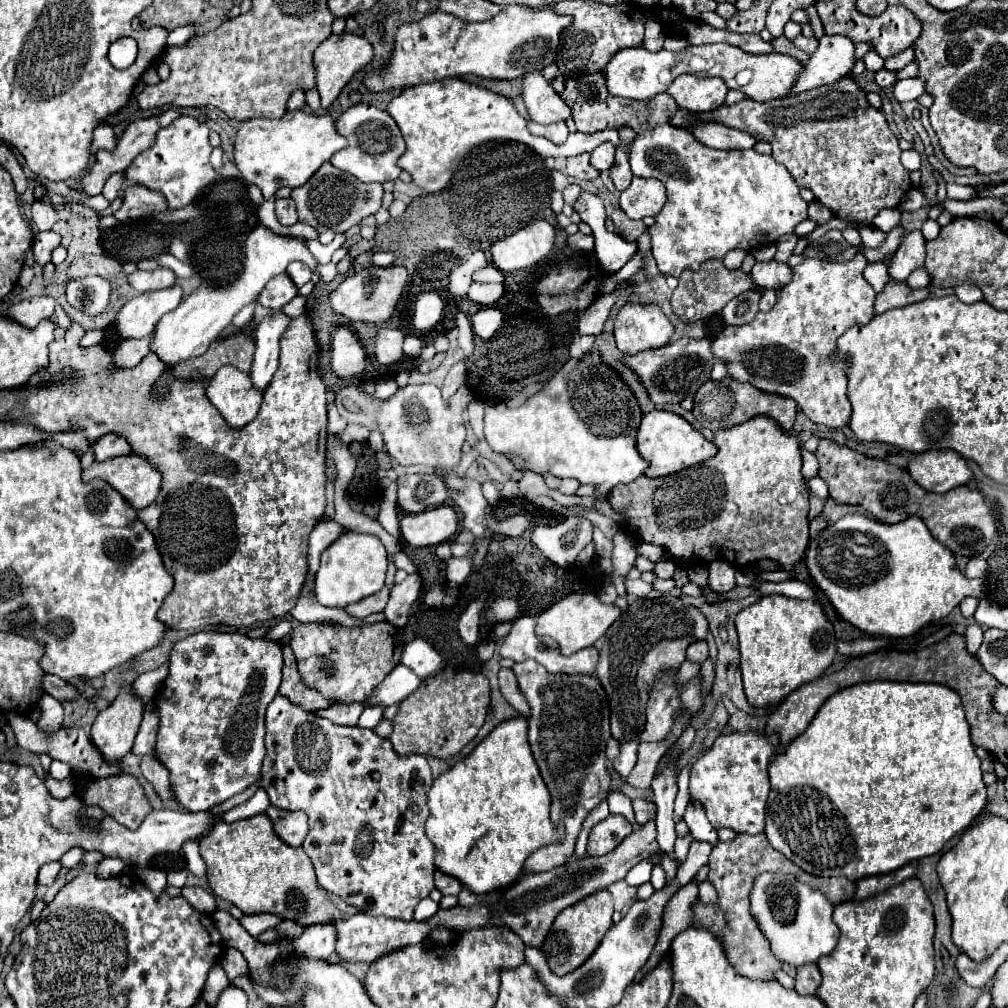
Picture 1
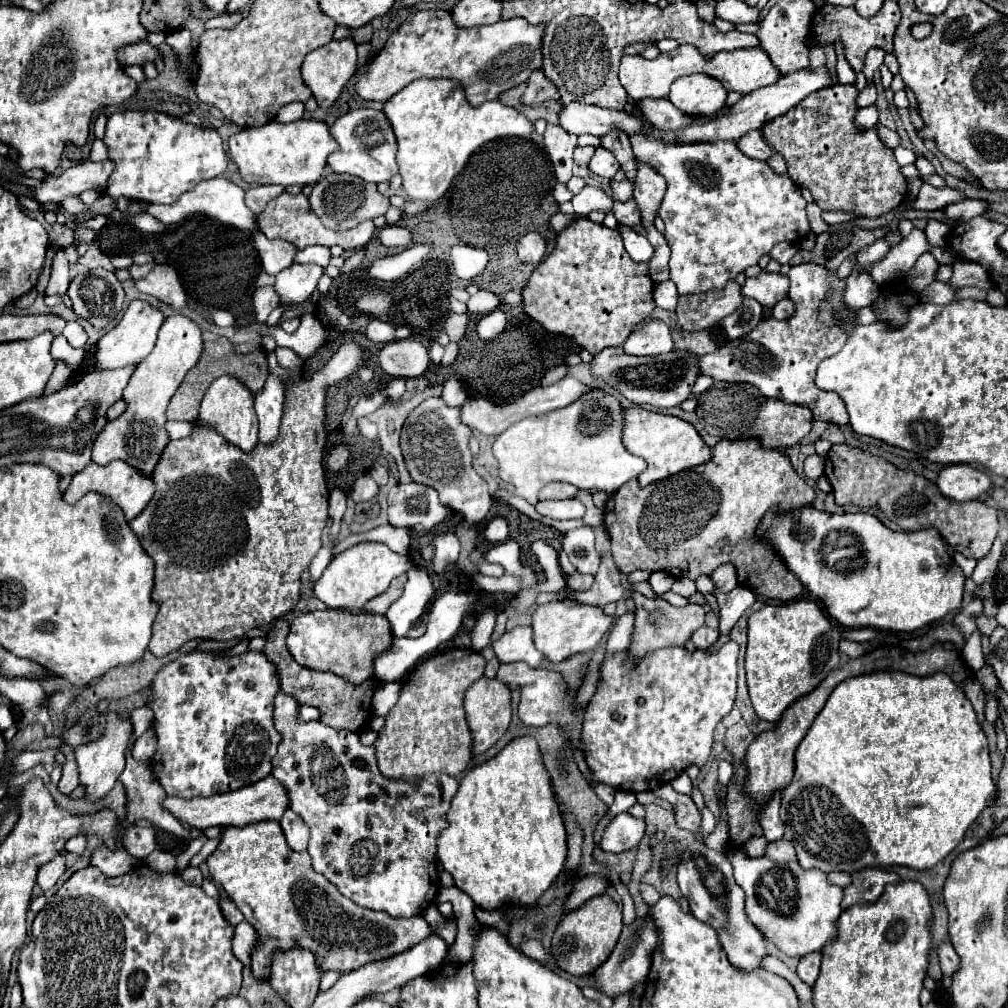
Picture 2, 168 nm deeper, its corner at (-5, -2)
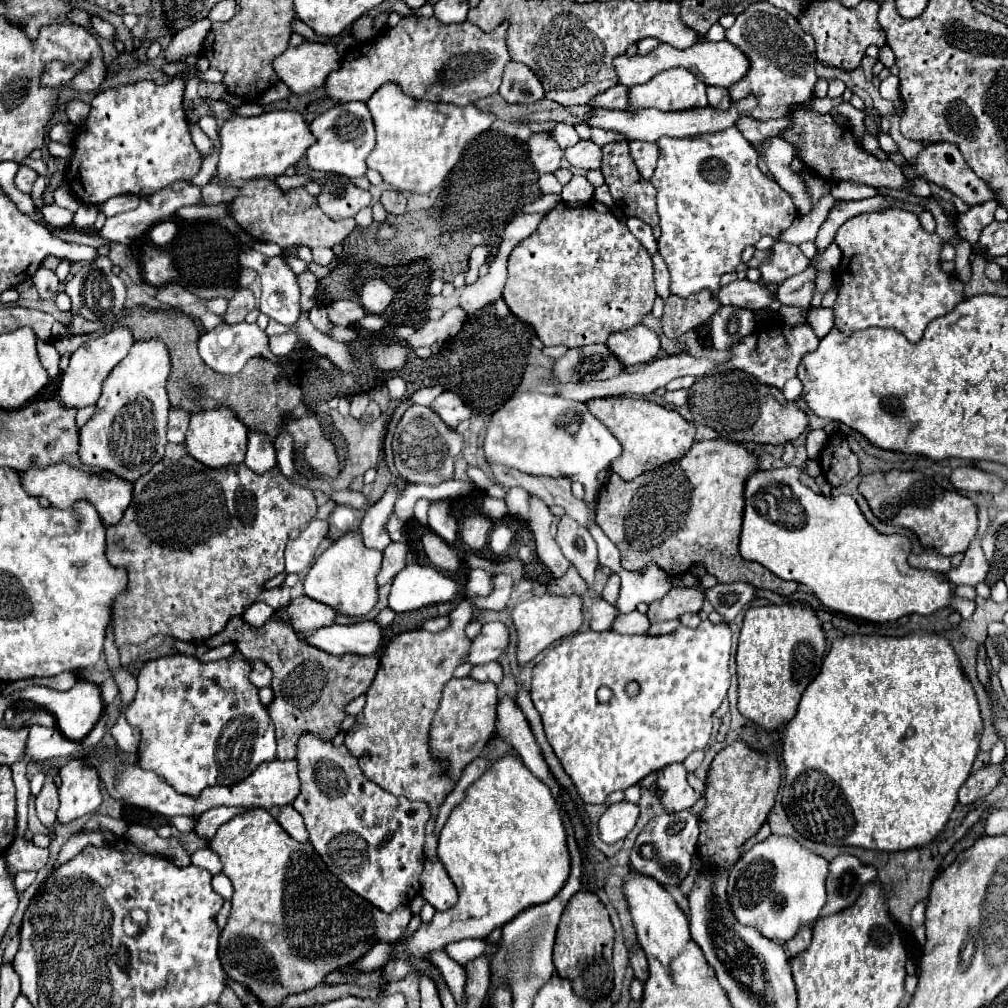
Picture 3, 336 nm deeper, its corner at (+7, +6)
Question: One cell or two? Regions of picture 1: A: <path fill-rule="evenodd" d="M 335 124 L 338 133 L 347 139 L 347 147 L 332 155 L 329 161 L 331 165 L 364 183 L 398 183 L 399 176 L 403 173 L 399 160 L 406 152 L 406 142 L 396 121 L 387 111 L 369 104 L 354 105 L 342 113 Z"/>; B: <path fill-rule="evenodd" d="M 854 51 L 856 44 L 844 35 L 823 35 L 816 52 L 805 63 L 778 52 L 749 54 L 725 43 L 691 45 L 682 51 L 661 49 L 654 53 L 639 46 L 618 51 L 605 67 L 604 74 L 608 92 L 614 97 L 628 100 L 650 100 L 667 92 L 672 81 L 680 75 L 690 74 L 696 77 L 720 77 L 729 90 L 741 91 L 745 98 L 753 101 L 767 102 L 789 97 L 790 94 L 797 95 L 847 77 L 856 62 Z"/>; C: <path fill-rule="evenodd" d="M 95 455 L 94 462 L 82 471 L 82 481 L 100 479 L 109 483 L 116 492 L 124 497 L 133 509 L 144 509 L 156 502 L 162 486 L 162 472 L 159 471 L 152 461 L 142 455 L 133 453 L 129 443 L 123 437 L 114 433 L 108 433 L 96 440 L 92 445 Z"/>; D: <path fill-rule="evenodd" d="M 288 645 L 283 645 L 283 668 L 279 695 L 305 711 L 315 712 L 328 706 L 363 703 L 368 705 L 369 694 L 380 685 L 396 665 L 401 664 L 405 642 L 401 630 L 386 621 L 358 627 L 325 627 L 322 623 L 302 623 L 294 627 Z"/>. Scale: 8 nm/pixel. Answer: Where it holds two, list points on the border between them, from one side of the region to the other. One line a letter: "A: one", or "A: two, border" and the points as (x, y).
A: one
B: two, border (803, 63), (803, 68), (791, 89), (792, 93)
C: two, border (132, 452), (117, 455), (106, 460), (95, 460)
D: two, border (289, 643), (300, 680), (318, 692), (330, 705)

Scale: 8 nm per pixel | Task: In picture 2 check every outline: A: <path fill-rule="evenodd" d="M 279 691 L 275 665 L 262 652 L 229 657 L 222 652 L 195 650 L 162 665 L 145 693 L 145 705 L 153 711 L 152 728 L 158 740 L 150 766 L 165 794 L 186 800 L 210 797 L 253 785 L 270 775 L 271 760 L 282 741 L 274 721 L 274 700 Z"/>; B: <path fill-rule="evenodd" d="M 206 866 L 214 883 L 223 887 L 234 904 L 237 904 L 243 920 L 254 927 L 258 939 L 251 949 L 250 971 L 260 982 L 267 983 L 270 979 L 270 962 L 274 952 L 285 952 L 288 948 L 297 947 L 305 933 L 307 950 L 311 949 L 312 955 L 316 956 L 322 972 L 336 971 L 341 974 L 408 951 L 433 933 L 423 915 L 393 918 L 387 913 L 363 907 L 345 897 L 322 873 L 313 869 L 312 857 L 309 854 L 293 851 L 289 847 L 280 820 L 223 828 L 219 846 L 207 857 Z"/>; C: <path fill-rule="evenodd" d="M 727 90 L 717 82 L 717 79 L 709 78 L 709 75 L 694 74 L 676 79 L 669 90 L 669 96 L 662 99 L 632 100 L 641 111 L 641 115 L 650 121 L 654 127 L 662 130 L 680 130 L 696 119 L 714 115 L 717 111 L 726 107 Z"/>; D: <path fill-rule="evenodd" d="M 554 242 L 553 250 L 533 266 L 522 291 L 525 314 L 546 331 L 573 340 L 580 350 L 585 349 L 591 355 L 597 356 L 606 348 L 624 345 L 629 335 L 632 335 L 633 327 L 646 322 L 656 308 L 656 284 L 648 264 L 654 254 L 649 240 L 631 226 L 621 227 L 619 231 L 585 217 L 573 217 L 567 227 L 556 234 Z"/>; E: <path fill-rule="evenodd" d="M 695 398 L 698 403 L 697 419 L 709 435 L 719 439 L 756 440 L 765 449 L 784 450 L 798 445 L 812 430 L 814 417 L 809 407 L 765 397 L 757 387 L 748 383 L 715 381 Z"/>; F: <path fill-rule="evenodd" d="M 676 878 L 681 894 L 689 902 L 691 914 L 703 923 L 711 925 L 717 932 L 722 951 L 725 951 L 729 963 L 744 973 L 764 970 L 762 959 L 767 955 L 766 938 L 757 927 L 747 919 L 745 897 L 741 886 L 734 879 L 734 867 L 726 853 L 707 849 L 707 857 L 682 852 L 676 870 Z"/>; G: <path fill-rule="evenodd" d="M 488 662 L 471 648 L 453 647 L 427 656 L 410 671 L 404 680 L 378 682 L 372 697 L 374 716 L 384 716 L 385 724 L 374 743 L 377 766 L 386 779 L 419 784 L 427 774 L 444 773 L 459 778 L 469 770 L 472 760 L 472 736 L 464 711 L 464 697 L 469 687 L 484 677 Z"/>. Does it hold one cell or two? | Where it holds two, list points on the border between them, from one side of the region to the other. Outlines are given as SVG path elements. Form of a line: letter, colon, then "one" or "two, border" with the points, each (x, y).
A: one
B: one
C: two, border (665, 98), (690, 117), (697, 116), (699, 118)
D: two, border (620, 231), (619, 234), (626, 252), (636, 261), (647, 262)
E: one
F: one
G: two, border (401, 681), (398, 698), (384, 716)

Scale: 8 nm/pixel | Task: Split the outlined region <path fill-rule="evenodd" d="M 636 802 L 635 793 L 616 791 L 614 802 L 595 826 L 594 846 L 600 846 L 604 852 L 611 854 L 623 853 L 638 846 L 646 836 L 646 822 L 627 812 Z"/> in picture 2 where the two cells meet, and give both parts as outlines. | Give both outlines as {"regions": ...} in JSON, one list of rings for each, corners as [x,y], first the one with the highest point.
{"regions":[[[[616,791],[615,799],[612,805],[608,808],[607,813],[598,821],[595,826],[595,833],[593,833],[593,844],[594,846],[600,846],[604,829],[608,826],[608,823],[612,821],[618,813],[627,813],[630,807],[637,802],[635,793],[629,793],[629,791]]],[[[623,812],[615,815],[604,830],[600,848],[604,852],[619,854],[633,849],[644,839],[646,822]]]]}

